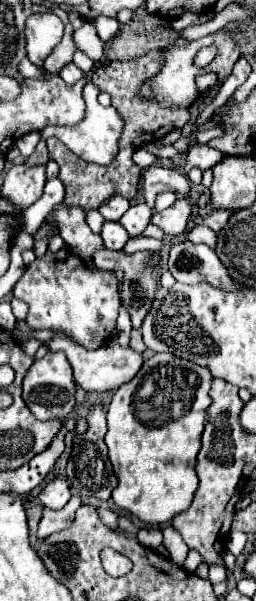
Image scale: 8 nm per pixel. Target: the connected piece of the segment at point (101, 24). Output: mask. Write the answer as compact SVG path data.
M97 17L97 35L103 39L103 41L109 41L117 29L119 29L119 21L117 19L109 19L109 17Z

